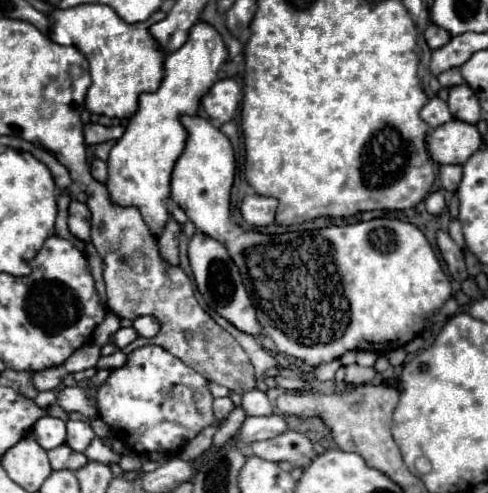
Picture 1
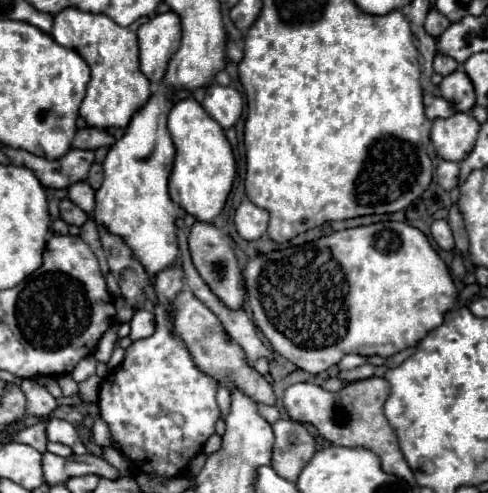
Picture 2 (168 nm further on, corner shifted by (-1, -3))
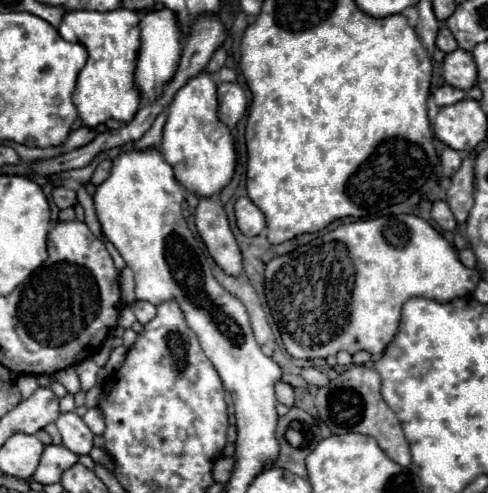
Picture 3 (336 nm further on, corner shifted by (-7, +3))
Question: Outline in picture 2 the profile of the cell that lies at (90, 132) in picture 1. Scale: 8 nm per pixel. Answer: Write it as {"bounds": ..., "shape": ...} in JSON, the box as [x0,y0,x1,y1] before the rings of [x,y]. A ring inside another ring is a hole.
{"bounds":[74,128,116,150],"shape":[[[82,128],[76,132],[74,138],[74,148],[84,148],[84,150],[98,150],[102,146],[112,146],[116,142],[116,138],[112,134],[108,134],[106,130],[100,128]]]}

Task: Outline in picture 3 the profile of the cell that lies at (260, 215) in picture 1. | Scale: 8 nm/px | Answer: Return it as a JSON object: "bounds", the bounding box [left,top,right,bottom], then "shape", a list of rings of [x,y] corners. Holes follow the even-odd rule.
{"bounds":[234,196,266,236],"shape":[[[242,196],[242,198],[236,200],[234,214],[236,214],[238,230],[244,236],[258,236],[266,228],[264,214],[260,212],[260,208],[248,196]]]}

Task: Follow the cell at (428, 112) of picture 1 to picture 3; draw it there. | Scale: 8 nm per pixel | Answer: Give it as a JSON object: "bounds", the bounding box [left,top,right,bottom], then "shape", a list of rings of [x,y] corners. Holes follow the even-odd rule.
{"bounds":[434,84,466,106],"shape":[[[442,84],[440,88],[434,90],[434,100],[438,106],[450,106],[450,104],[456,104],[460,100],[466,98],[466,92],[460,90],[460,88],[452,88],[450,84]]]}

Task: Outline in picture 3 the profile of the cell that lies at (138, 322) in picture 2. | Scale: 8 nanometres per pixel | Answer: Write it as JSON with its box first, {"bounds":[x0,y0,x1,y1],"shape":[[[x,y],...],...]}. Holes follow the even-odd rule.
{"bounds":[132,300,156,324],"shape":[[[144,300],[134,302],[132,310],[134,310],[134,314],[136,314],[136,318],[138,318],[140,324],[148,324],[156,316],[156,306],[150,304],[150,302],[144,302]]]}

